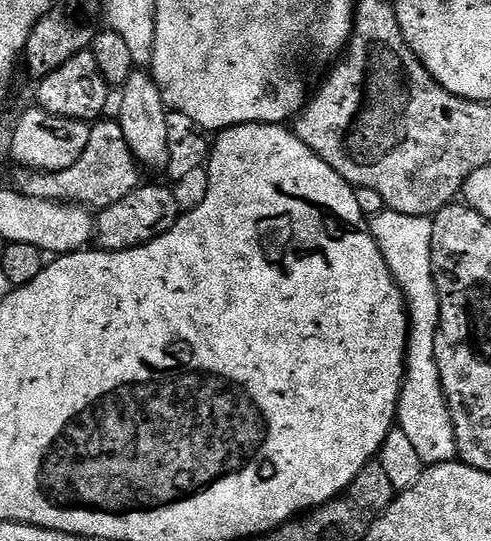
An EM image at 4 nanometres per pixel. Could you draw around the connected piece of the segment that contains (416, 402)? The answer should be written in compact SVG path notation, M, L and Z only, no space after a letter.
M384 208L377 217L371 218L370 228L382 251L382 259L386 259L386 267L390 269L390 275L396 280L408 307L408 356L404 367L404 386L396 408L398 427L406 431L414 451L418 451L418 459L422 459L425 466L457 460L454 423L450 419L438 363L434 359L440 304L432 266L432 217L402 215Z

